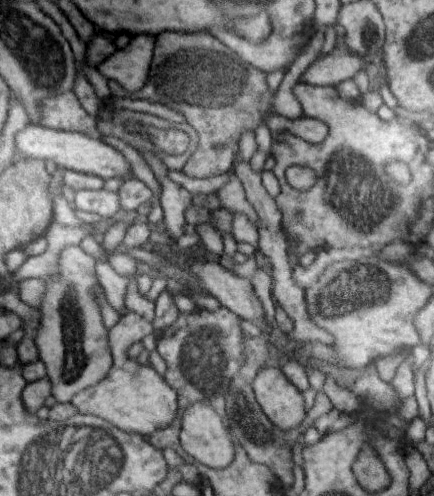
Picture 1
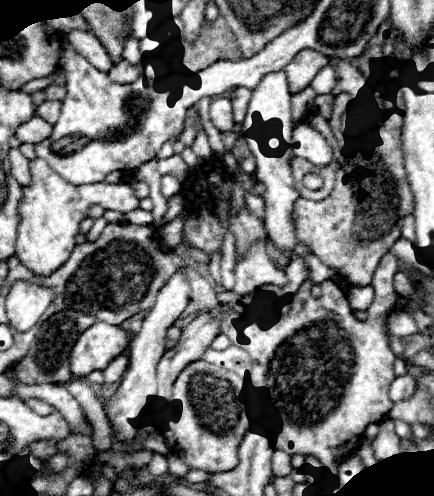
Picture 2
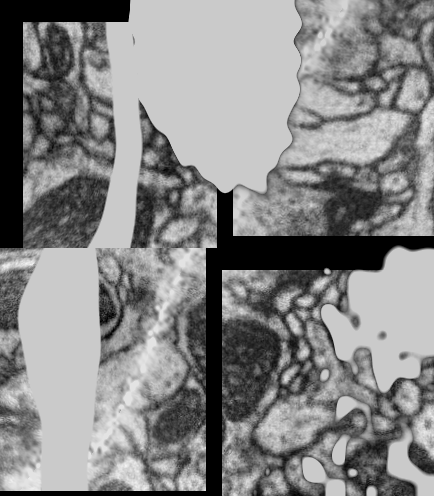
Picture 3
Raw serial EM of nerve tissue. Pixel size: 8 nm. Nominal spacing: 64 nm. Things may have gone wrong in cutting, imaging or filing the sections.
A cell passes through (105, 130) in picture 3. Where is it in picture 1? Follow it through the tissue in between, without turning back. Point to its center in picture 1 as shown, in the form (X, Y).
(347, 90)

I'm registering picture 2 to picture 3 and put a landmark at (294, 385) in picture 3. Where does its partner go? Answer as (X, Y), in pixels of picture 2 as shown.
(81, 233)

